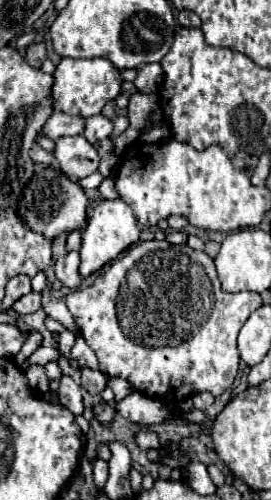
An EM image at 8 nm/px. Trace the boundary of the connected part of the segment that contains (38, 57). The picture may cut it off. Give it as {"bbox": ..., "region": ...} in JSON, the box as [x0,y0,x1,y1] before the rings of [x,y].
{"bbox":[25,43,47,69],"region":[[[33,43],[33,45],[27,47],[25,59],[27,59],[27,63],[29,63],[31,67],[39,69],[41,63],[45,61],[45,57],[47,57],[47,55],[45,55],[45,43]]]}

